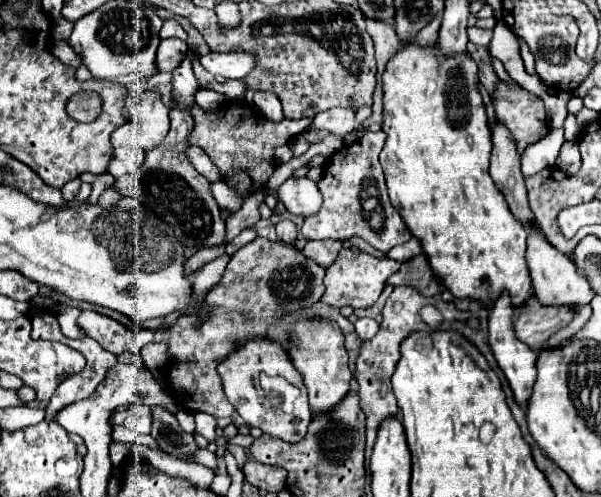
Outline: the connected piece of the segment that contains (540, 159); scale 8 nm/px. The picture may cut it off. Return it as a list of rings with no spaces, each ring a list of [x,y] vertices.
[[[553,128],[541,142],[533,144],[523,156],[521,156],[521,168],[523,174],[535,174],[541,172],[543,168],[549,168],[555,164],[557,154],[563,146],[563,128]]]

